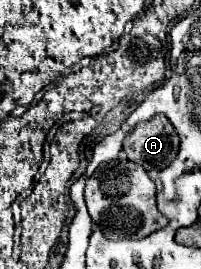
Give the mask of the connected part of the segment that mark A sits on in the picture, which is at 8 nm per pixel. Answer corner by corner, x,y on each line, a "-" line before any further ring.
164,115
138,123
124,139
124,153
146,171
162,171
178,155
178,135

